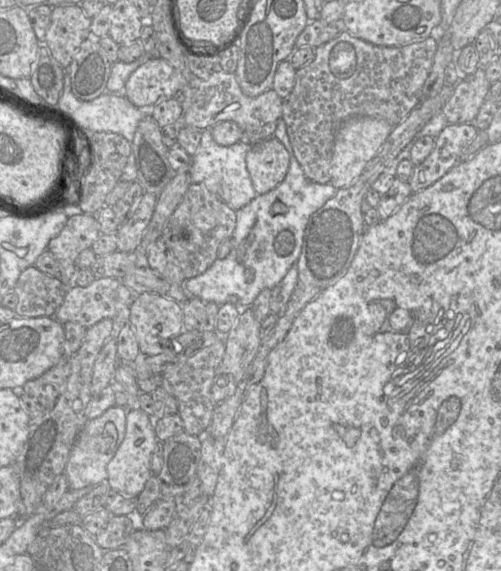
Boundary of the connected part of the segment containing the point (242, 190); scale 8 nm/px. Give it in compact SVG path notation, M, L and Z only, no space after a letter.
M210 129L202 130L197 150L191 156L188 170L190 182L203 185L230 209L238 211L257 196L246 168L246 154L250 146L243 142L220 146L213 140Z

